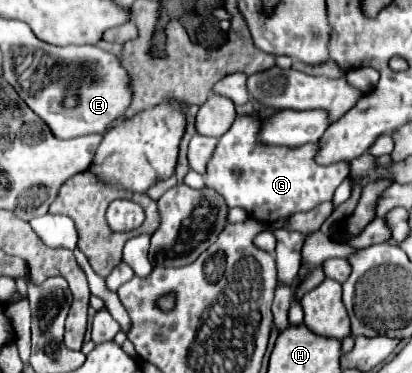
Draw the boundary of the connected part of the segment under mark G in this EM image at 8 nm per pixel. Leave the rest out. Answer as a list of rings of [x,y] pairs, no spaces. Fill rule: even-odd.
[[[258,115],[236,117],[232,127],[220,137],[214,155],[210,157],[206,167],[206,187],[218,191],[218,195],[226,199],[228,207],[240,207],[260,223],[272,225],[294,213],[310,211],[320,203],[330,201],[334,189],[348,175],[348,163],[336,163],[330,167],[316,165],[314,143],[300,147],[260,145],[256,133]]]

